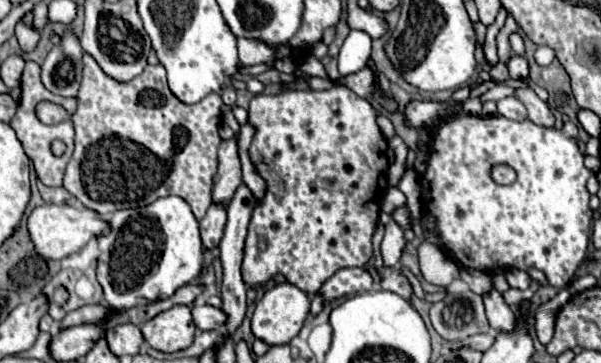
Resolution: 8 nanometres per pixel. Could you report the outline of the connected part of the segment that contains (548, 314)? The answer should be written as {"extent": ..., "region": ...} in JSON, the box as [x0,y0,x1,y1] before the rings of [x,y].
{"extent":[535,289,571,345],"region":[[[563,289],[555,299],[551,299],[549,303],[541,305],[535,313],[535,333],[537,333],[537,339],[547,345],[553,337],[553,325],[555,325],[555,309],[559,309],[563,303],[567,303],[571,299],[569,291]]]}

